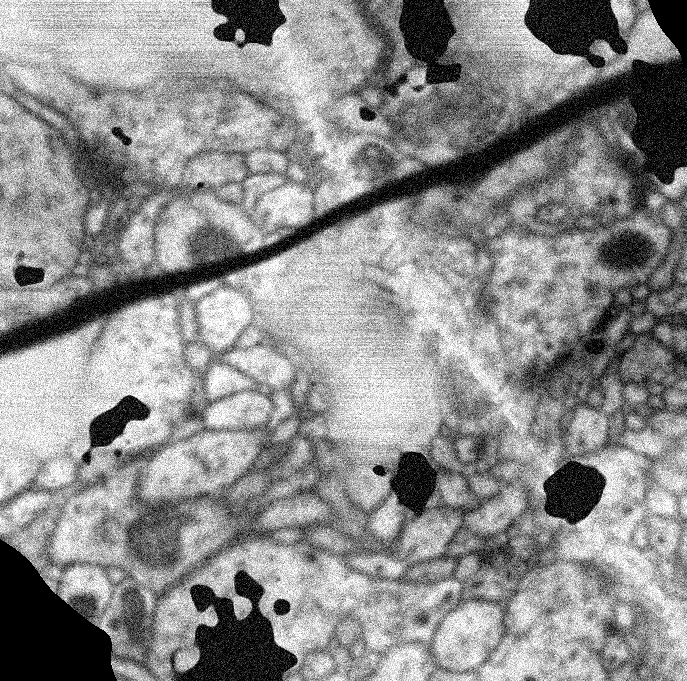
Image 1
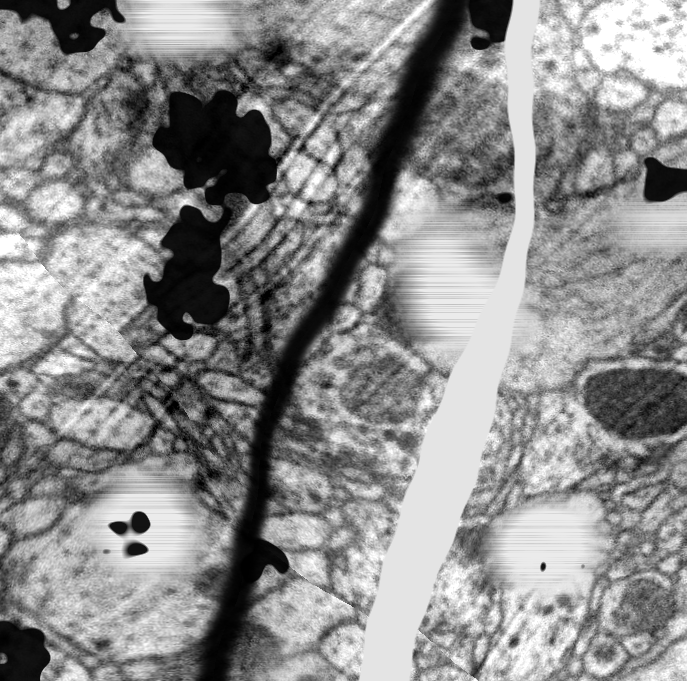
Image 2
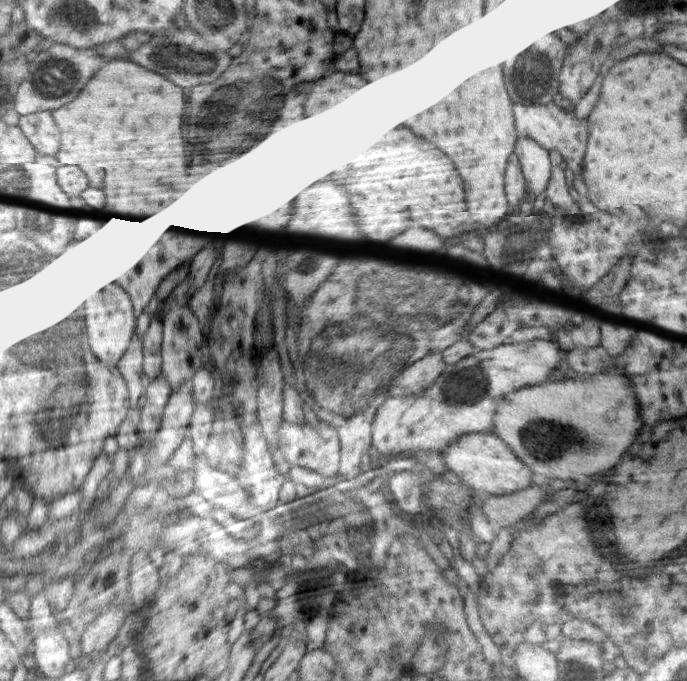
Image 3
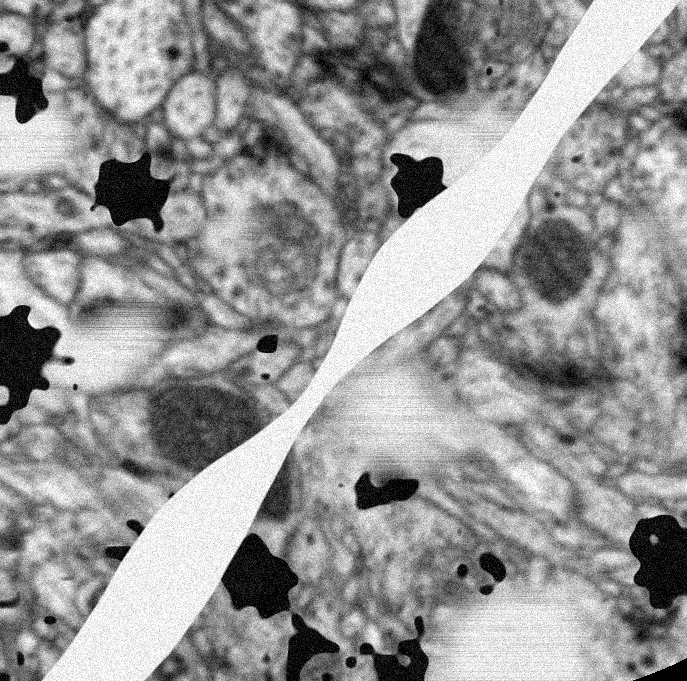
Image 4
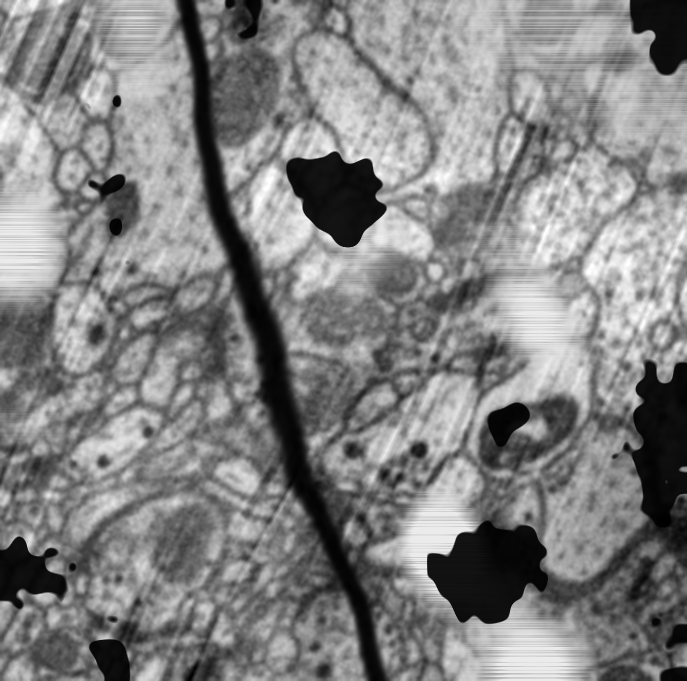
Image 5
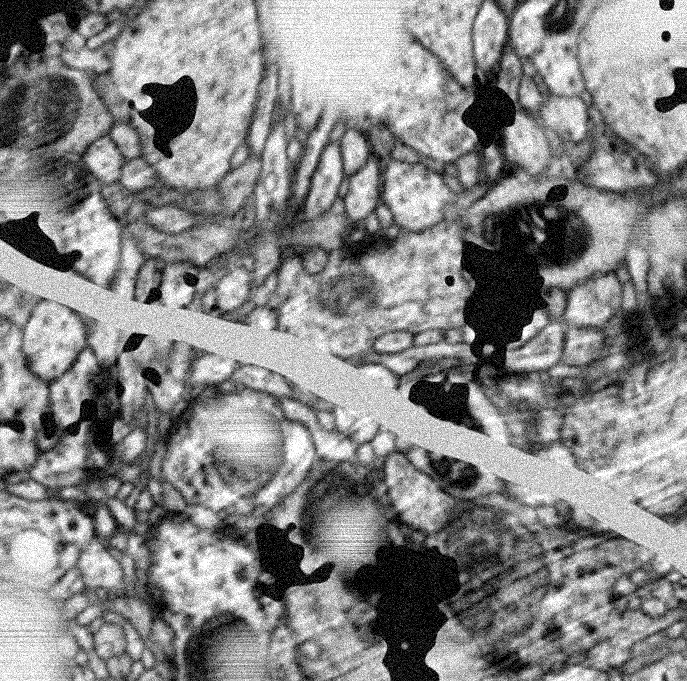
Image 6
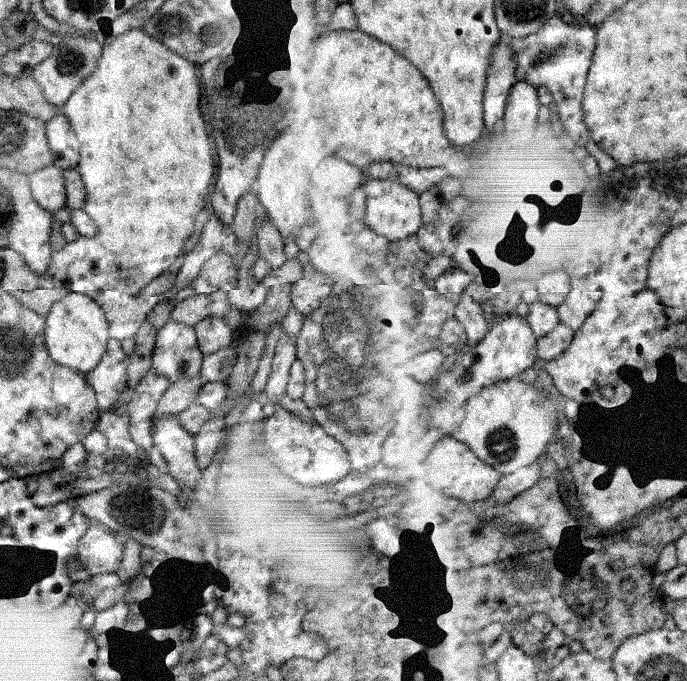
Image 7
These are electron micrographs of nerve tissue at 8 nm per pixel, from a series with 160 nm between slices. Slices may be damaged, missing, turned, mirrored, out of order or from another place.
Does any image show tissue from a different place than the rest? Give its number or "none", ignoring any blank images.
4

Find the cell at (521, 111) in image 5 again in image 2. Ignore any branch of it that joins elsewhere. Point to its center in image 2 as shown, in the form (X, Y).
(162, 169)

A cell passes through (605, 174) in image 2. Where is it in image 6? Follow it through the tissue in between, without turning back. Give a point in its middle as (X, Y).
(471, 669)

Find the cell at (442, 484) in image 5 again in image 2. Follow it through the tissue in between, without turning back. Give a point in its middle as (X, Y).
(414, 197)

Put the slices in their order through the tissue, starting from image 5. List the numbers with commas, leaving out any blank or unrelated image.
5, 3, 7, 1, 6, 2

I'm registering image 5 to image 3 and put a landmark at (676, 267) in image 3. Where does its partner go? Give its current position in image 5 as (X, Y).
(635, 229)

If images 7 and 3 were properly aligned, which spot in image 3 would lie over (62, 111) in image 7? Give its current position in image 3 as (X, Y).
(40, 123)

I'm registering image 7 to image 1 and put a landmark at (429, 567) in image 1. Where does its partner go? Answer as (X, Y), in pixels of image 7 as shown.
(157, 325)

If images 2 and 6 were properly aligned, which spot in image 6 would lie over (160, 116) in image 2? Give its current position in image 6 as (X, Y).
(584, 186)

